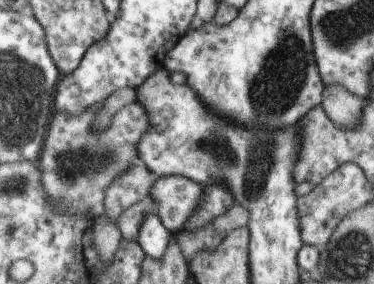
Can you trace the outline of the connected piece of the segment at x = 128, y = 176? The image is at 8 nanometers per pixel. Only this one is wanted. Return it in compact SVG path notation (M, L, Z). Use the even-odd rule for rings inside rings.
M135 160L130 170L113 180L109 186L104 196L103 214L117 226L119 214L142 200L149 185L157 180L157 172L150 172L149 168Z

